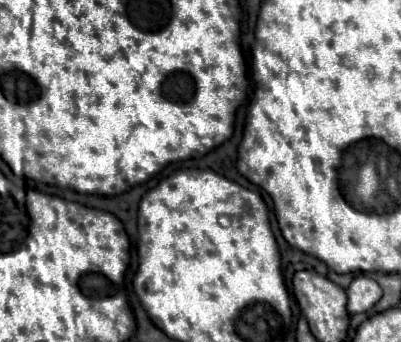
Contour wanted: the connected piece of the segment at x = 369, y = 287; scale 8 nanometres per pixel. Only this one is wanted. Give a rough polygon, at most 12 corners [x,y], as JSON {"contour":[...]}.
{"contour":[[356,276],[348,292],[350,314],[368,312],[382,298],[378,282]]}

